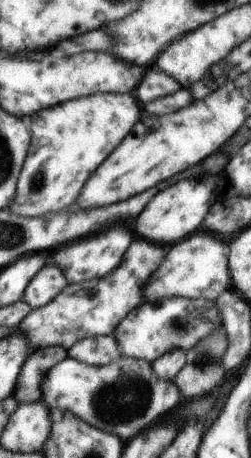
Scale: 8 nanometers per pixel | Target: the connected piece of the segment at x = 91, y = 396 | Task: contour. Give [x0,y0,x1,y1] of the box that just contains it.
[40,355,182,441]

